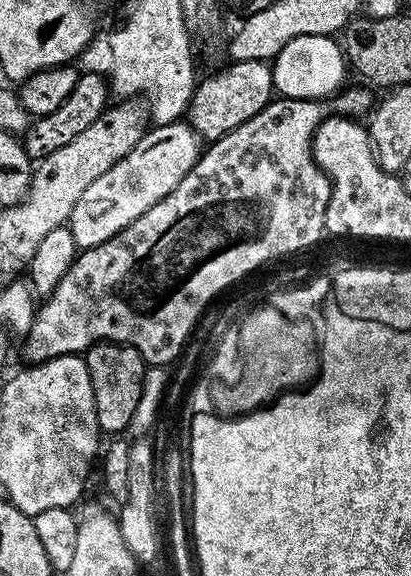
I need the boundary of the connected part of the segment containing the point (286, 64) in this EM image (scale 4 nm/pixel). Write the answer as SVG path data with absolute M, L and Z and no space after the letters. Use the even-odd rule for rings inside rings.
M300 36L291 38L277 59L272 61L274 89L282 97L291 100L320 100L342 91L347 61L340 43L333 36ZM342 83L342 84L341 84Z

